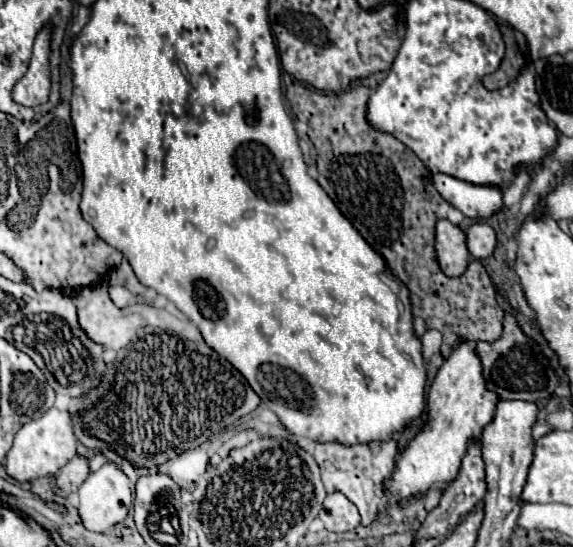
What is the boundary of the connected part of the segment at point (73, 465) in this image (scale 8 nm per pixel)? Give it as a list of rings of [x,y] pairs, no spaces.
[[[75,455],[73,459],[67,461],[57,471],[57,481],[55,481],[55,491],[61,497],[69,497],[73,491],[79,489],[79,483],[89,475],[89,461],[83,455]]]

